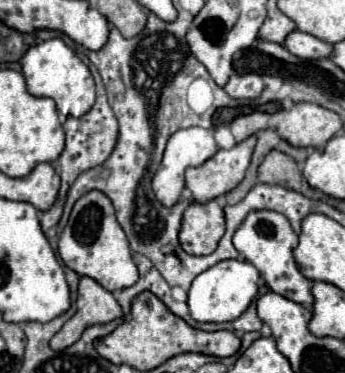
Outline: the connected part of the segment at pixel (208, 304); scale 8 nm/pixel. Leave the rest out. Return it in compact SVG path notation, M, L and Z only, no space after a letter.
M224 259L216 263L214 267L202 271L188 291L188 307L194 321L212 321L212 323L224 323L238 319L252 299L258 293L258 281L260 273L254 265L240 259Z

